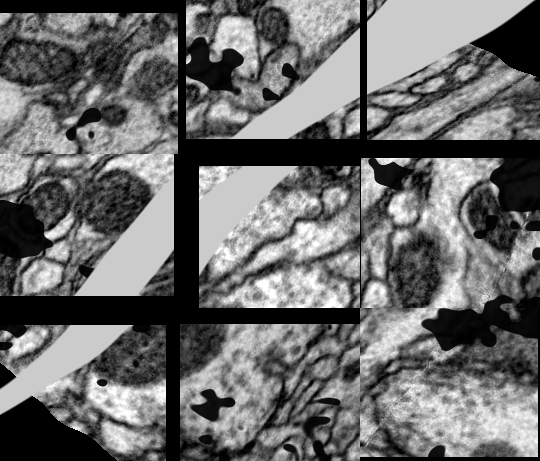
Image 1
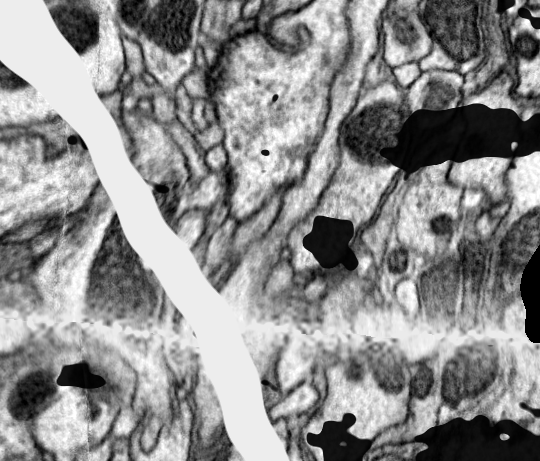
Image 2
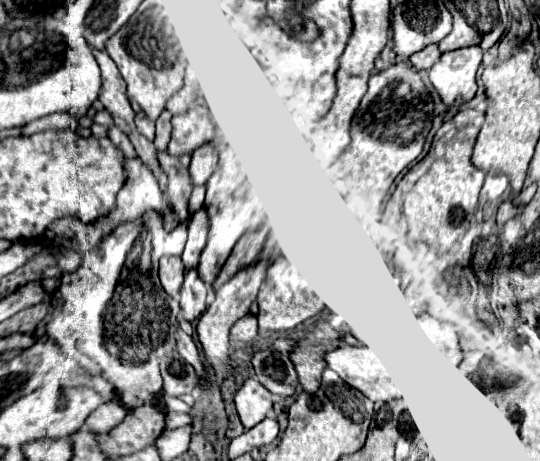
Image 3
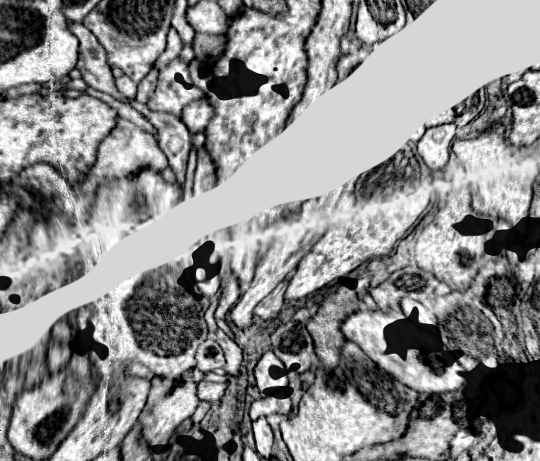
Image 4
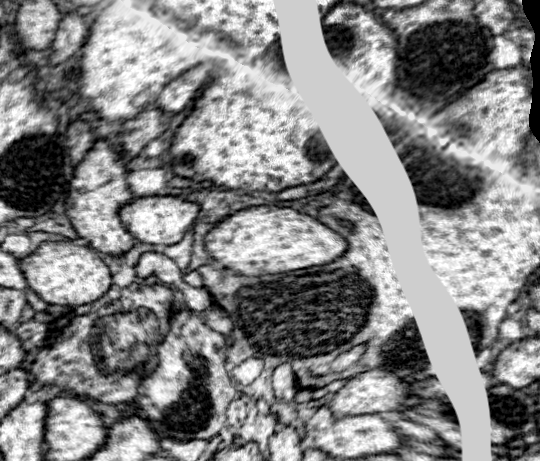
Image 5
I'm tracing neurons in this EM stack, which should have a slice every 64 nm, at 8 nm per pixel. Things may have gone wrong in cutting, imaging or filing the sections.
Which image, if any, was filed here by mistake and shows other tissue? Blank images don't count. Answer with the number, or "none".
5

